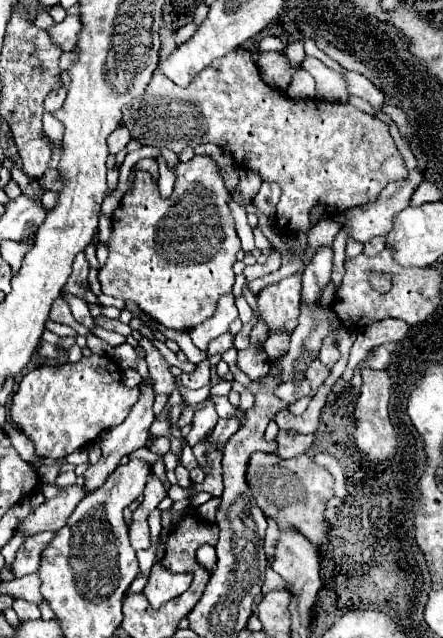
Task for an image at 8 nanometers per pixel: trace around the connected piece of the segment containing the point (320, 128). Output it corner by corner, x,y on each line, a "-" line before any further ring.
236,49
216,61
212,61
212,65
208,65
200,75
196,75
192,79
192,83
184,89
184,87
178,87
176,83
168,81
166,75
162,75
160,71
154,73
148,89
136,97
136,101
132,101
132,105
128,105
128,109
124,109
124,117
122,117
122,123
128,125
130,133
132,133
132,139
144,143
144,145
152,145
152,147
158,147
158,149
172,149
174,153
182,151
184,145
190,145
190,147
196,147
198,143
216,143
216,145
228,145
234,153
234,159
240,167
248,167
256,173
262,175
264,181
274,181
282,187
282,197
280,197
280,203
276,205
276,225
280,231
284,233
294,233
294,231
308,231
308,225
310,225
310,209
316,205
316,203
326,203
328,205
328,211
336,213
336,211
344,211
344,209
350,209
350,207
360,207
360,205
366,205
370,201
376,201
378,193
392,181
400,181
406,177
406,165
404,165
404,159
390,135
390,127
388,123
380,121
378,117
370,115
370,113
364,113
360,109
356,109
354,105
350,103
326,103
326,101
320,101
320,99
310,99
310,101
292,101
288,99
280,89
274,89
270,85
266,85
262,79
260,79
260,71
258,71
258,65
256,65
256,59
250,51
246,49

